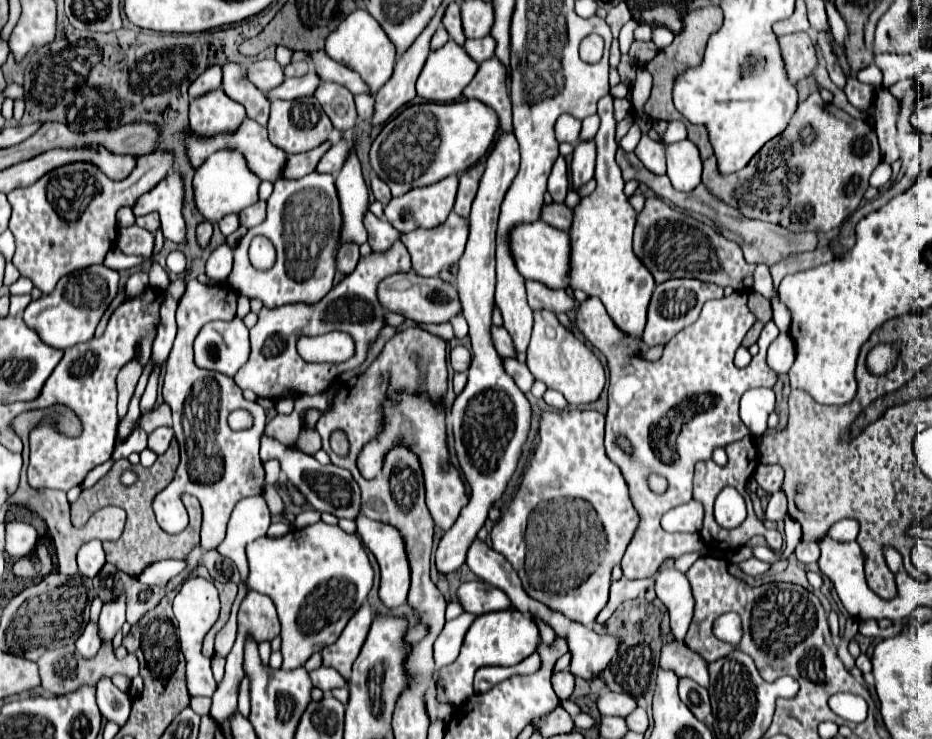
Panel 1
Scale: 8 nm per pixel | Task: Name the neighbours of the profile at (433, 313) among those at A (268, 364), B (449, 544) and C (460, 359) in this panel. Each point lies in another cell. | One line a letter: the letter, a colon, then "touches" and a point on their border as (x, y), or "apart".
A: touches (381, 283)
B: touches (458, 295)
C: apart

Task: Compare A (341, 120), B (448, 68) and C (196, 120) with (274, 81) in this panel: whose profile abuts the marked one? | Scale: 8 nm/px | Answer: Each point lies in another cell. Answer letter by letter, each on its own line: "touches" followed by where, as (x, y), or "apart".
A: apart
B: apart
C: apart

